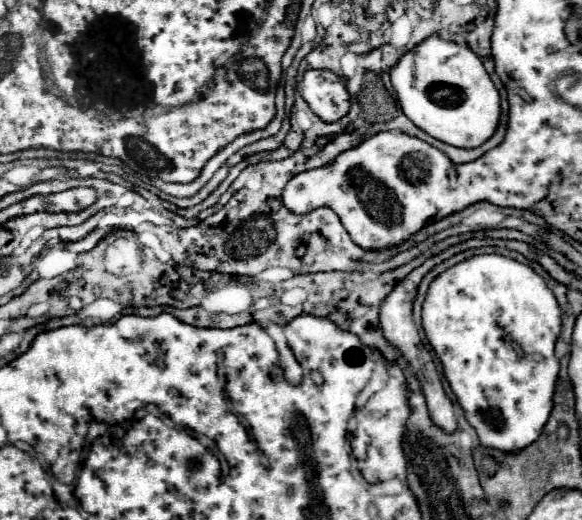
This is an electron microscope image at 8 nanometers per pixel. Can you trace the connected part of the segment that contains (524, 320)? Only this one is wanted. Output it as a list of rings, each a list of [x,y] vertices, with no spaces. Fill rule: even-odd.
[[[481,254],[481,256],[473,256],[449,270],[445,270],[439,278],[435,278],[429,286],[427,298],[423,302],[423,330],[427,334],[429,344],[433,346],[439,362],[443,364],[443,374],[453,390],[453,394],[457,396],[467,422],[477,430],[479,442],[485,448],[495,448],[499,452],[505,454],[517,454],[517,450],[523,450],[525,446],[533,444],[541,430],[545,428],[545,422],[549,420],[549,414],[553,410],[553,390],[557,384],[557,376],[559,376],[559,360],[555,358],[553,350],[555,350],[555,340],[559,338],[561,332],[561,310],[559,304],[553,296],[553,292],[547,288],[547,284],[543,282],[543,278],[539,274],[535,274],[527,264],[519,264],[511,258],[505,258],[501,254]]]

